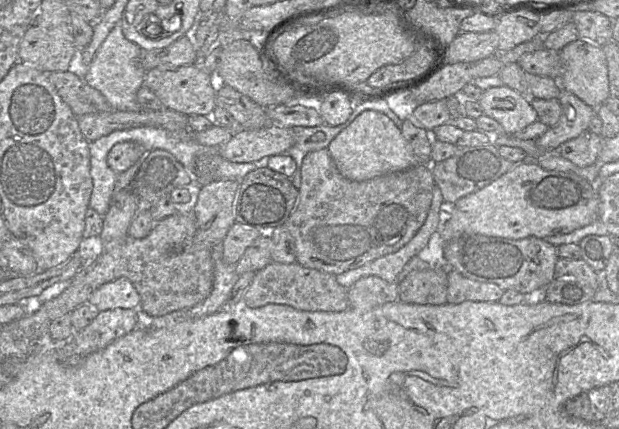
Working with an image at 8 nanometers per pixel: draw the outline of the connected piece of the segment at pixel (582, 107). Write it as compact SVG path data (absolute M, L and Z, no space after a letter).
M562 88L558 100L561 105L559 121L535 139L537 147L543 152L552 152L562 143L587 131L596 111L573 93Z

